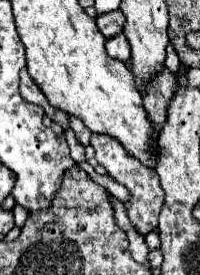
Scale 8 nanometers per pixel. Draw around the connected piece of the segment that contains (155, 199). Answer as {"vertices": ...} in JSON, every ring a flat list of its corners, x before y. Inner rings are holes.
{"vertices":[[93,134,91,136,91,146,95,148,95,158,101,166,105,166,107,174,117,180,119,184,127,186,131,192,131,200,125,204,127,214,131,224,141,232,147,234,153,228,157,228,157,216,161,212,163,206,163,190,159,186,159,176,155,170,145,168,141,162,137,162,137,158,129,158,129,154,125,154,125,148,121,146,121,142,109,138,109,134]]}

